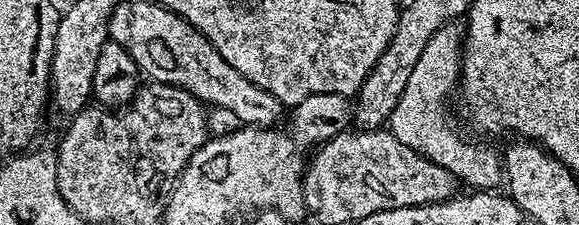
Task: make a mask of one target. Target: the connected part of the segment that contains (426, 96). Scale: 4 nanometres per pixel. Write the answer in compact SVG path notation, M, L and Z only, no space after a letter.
M455 25L437 29L425 49L421 49L421 57L417 57L417 65L413 65L413 73L409 81L405 81L405 93L401 93L401 101L397 101L397 109L393 109L389 120L389 130L401 145L409 145L417 153L421 153L429 161L449 169L460 184L471 189L495 189L501 183L501 155L491 147L482 147L479 143L466 143L455 132L451 119L447 116L447 98L456 90L461 74L461 31Z

